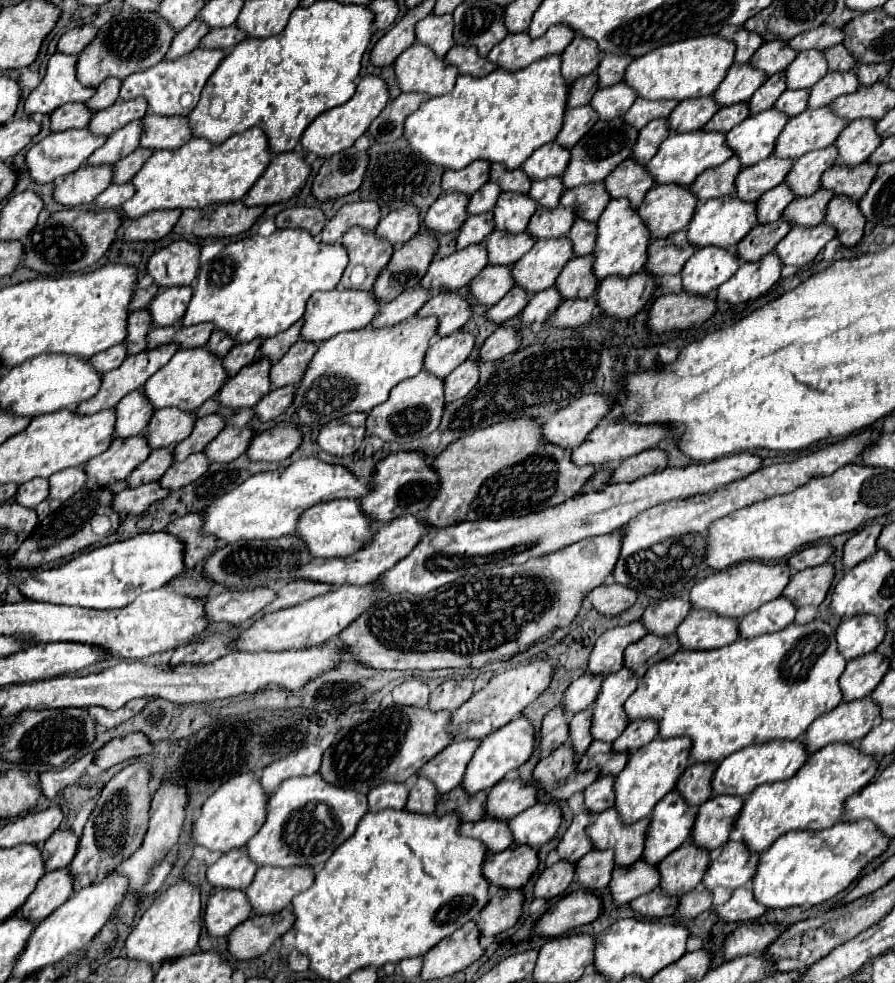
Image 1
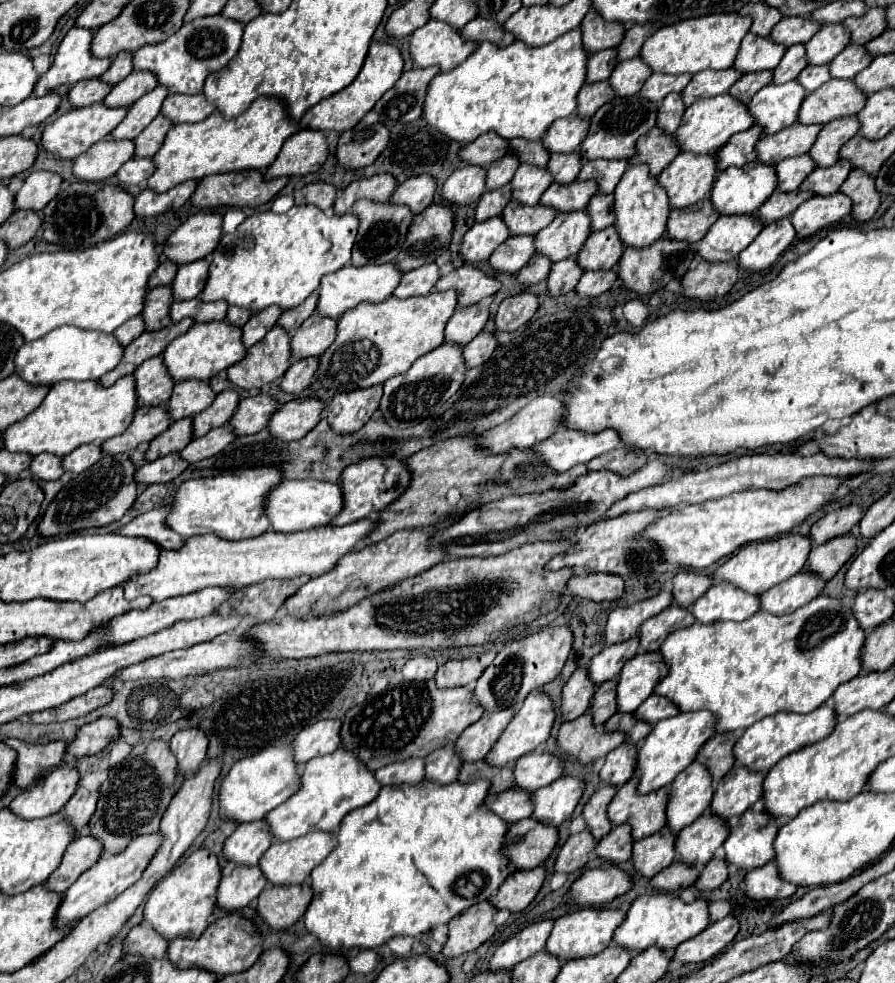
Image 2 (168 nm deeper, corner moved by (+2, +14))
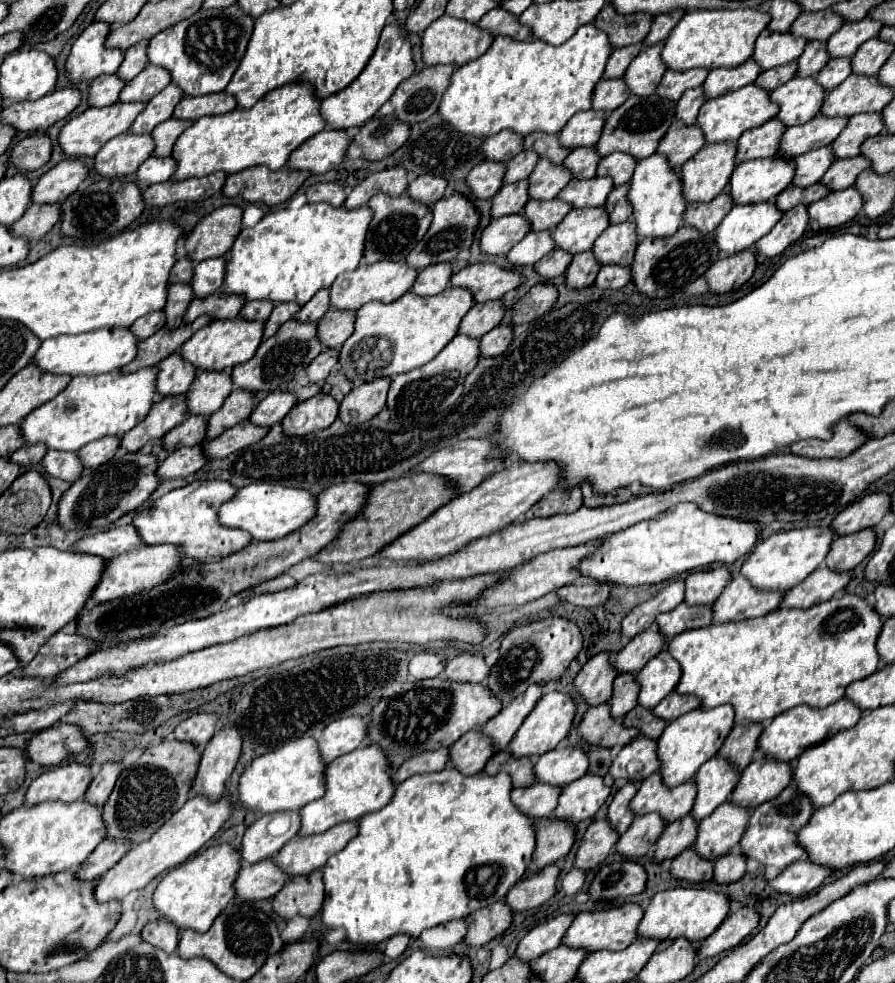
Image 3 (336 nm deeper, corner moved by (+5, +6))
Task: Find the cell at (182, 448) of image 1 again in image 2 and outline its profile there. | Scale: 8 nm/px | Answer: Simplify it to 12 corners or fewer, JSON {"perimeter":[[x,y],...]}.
{"perimeter":[[235,390],[217,394],[193,416],[193,438],[227,424],[237,408]]}

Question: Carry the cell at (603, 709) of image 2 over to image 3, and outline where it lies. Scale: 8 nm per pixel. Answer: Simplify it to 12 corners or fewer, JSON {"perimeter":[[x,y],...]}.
{"perimeter":[[618,674],[612,716],[626,716],[638,704],[636,674]]}

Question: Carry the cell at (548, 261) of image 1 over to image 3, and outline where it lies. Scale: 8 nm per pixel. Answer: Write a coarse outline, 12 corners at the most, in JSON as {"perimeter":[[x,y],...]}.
{"perimeter":[[604,206],[574,208],[554,230],[558,248],[580,254],[610,226]]}

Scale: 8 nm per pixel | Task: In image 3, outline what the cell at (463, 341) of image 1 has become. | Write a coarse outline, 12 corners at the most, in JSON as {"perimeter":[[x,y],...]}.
{"perimeter":[[504,300],[476,302],[460,332],[482,338],[504,318]]}

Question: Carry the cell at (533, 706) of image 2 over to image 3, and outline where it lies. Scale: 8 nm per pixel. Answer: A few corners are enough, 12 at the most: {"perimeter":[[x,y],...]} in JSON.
{"perimeter":[[546,692],[512,738],[514,756],[542,756],[568,736],[570,694]]}

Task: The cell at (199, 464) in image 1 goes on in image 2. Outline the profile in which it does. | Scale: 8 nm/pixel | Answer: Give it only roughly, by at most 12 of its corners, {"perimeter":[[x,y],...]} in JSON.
{"perimeter":[[229,426],[193,438],[179,456],[195,464],[233,440]]}

